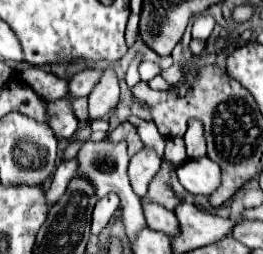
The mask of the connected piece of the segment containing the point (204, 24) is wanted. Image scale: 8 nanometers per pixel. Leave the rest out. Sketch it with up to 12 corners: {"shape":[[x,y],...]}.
{"shape":[[201,17],[192,26],[192,38],[206,41],[216,23]]}

